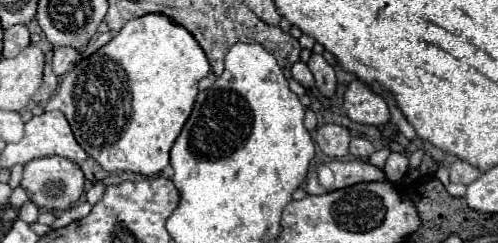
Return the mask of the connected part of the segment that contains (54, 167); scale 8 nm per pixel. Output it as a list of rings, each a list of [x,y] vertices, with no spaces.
[[[45,156],[35,158],[25,164],[21,188],[29,194],[29,198],[43,210],[65,210],[71,204],[75,204],[83,192],[85,192],[85,176],[79,170],[79,166],[67,158],[61,156]]]

